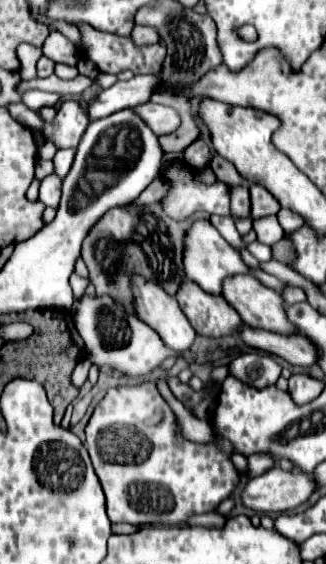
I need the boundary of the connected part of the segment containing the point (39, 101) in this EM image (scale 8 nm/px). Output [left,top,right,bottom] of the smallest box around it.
[23,90,61,110]

